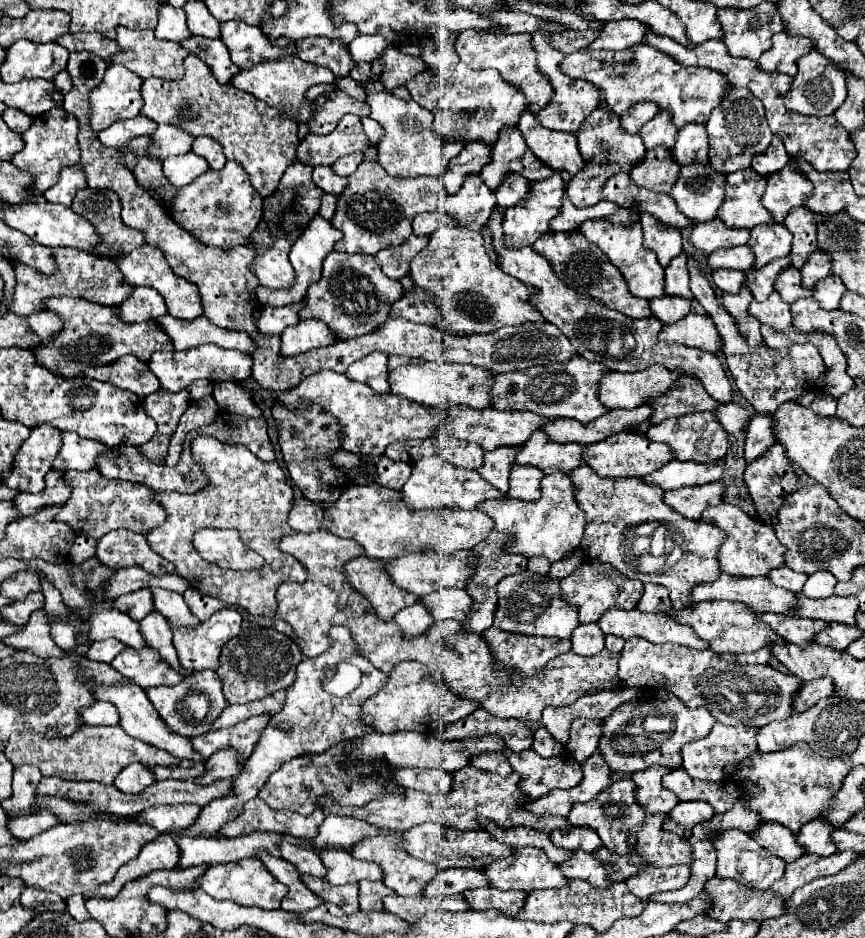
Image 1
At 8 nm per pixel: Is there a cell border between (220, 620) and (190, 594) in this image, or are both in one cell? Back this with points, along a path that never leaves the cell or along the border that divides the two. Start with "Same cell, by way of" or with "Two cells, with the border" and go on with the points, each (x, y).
Two cells, with the border (200, 622), (206, 621), (213, 613), (215, 613), (215, 611), (227, 608), (228, 606)

